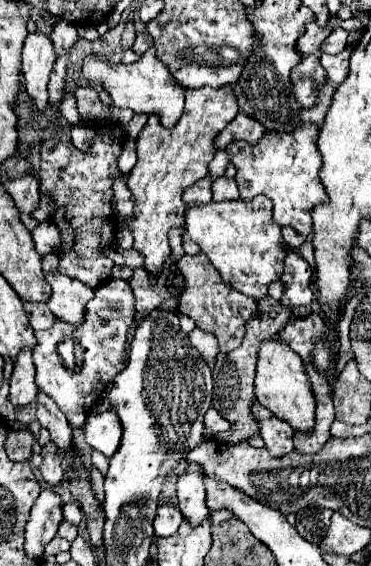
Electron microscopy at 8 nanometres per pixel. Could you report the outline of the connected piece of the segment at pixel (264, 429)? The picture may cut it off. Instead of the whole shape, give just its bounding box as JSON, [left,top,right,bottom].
[252,400,294,458]

